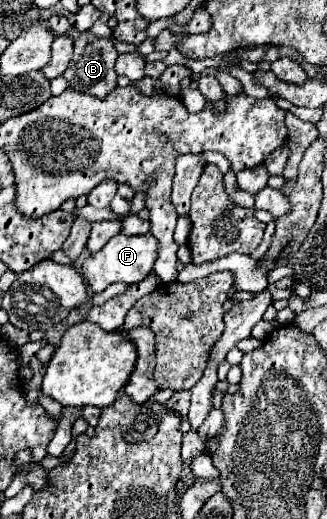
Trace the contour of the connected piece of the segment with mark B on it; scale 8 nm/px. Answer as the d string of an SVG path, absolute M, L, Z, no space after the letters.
M82 32L76 38L74 58L68 64L64 78L70 82L70 88L104 98L116 88L116 58L118 52L112 38Z

